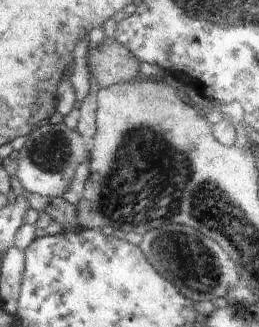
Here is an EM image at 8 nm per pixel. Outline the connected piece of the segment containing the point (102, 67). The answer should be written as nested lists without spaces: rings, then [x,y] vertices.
[[[106,37],[98,50],[89,50],[87,65],[101,89],[141,76],[139,60],[116,39]]]

